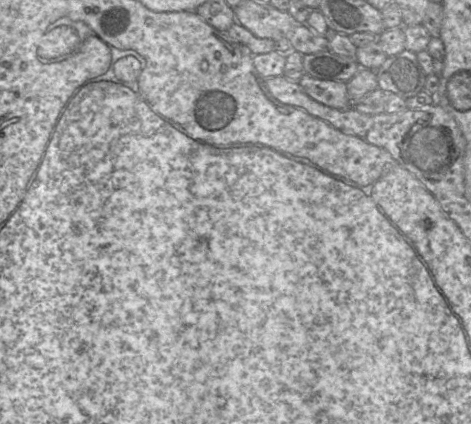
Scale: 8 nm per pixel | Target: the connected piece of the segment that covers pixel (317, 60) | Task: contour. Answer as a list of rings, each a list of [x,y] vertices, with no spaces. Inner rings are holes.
[[[330,50],[303,55],[306,74],[323,80],[348,82],[359,71],[356,59],[340,56]]]

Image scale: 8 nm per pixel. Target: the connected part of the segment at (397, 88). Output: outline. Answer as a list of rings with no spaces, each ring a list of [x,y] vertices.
[[[404,50],[388,56],[377,69],[378,88],[391,91],[400,97],[412,97],[424,90],[427,75],[418,62],[417,54]]]

